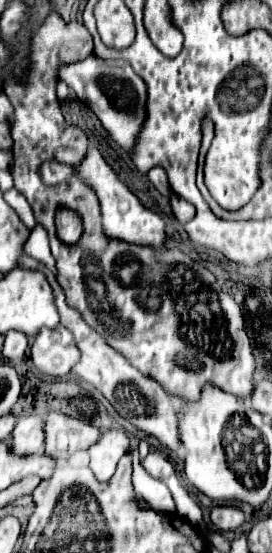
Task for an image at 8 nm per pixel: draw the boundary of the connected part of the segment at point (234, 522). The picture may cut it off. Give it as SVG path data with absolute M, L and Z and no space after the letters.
M220 505L220 507L212 507L210 521L216 531L230 531L230 529L238 529L244 523L244 513L236 507Z

